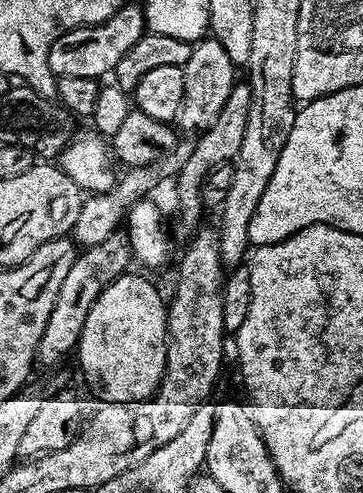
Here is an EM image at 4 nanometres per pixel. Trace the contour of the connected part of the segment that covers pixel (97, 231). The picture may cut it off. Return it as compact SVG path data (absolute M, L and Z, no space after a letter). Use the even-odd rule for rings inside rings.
M188 138L181 139L176 147L171 149L164 155L157 164L147 164L141 168L128 168L125 176L121 175L117 179L115 187L108 192L93 193L87 195L79 211L78 220L72 231L73 239L77 245L88 247L97 245L98 242L104 242L106 238L115 235L119 229L118 224L123 223L128 209L138 200L145 199L152 191L159 186L160 180L175 177L179 172L182 162L186 162L186 158L190 158L190 150L192 149L192 140Z

